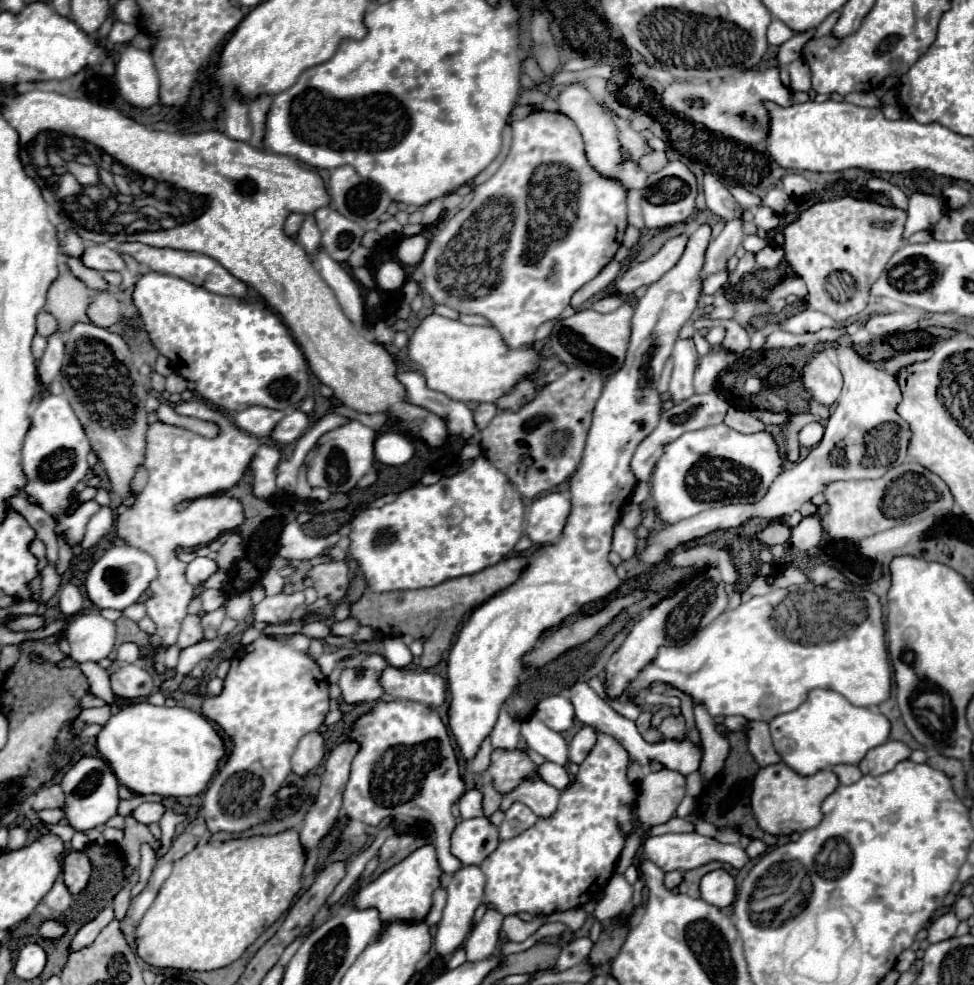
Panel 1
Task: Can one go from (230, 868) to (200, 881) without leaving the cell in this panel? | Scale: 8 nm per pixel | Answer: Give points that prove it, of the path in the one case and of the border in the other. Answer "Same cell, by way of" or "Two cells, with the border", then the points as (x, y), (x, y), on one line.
Same cell, by way of (217, 879)

